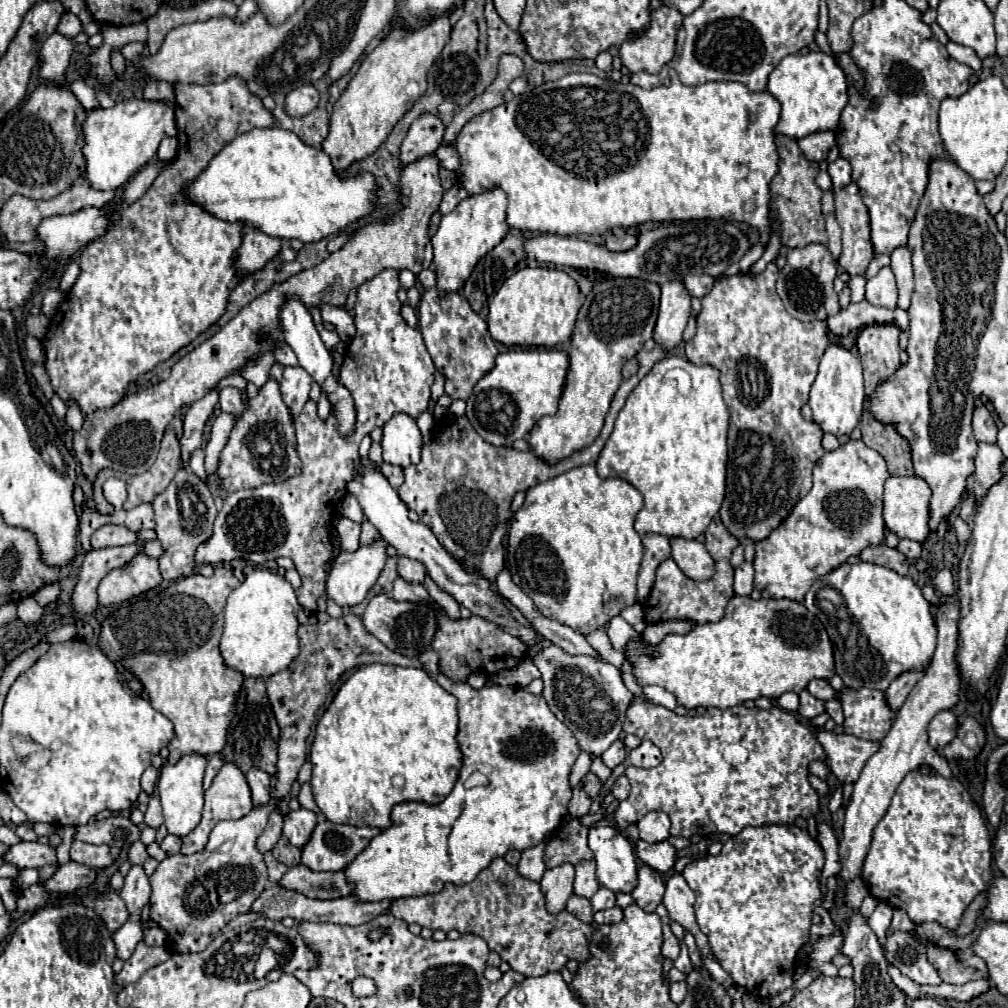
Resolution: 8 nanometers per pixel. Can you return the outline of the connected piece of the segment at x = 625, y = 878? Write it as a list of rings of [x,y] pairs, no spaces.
[[[602,819],[592,825],[588,845],[596,855],[598,883],[614,893],[630,893],[638,883],[638,865],[630,841]]]

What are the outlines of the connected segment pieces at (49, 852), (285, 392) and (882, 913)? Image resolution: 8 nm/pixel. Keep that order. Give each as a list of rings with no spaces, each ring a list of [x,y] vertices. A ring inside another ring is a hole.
[[[20,841],[10,847],[10,851],[4,855],[4,859],[6,859],[6,863],[14,863],[18,869],[26,869],[26,867],[40,869],[46,865],[58,867],[56,851],[50,845],[42,845],[42,843]]]
[[[286,367],[284,377],[280,381],[280,393],[288,409],[292,411],[292,417],[300,415],[302,407],[308,401],[312,379],[308,379],[308,371],[302,367]]]
[[[880,903],[880,905],[874,909],[874,913],[870,915],[870,919],[868,919],[868,925],[870,925],[870,929],[876,933],[878,941],[882,943],[882,947],[886,945],[886,931],[888,931],[890,921],[892,921],[892,907],[886,905],[886,903]]]

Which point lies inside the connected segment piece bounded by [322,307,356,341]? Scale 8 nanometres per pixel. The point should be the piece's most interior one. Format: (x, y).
(336, 315)

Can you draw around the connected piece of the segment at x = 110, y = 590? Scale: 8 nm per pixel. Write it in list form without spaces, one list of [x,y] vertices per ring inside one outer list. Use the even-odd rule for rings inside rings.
[[[136,555],[120,569],[112,569],[98,587],[100,605],[114,605],[146,593],[162,583],[158,559],[150,555]]]

